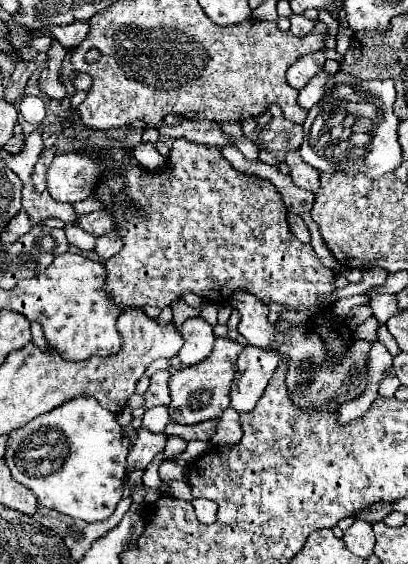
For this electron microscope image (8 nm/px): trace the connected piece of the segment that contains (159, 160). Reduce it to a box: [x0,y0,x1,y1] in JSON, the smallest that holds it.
[133,142,165,172]

